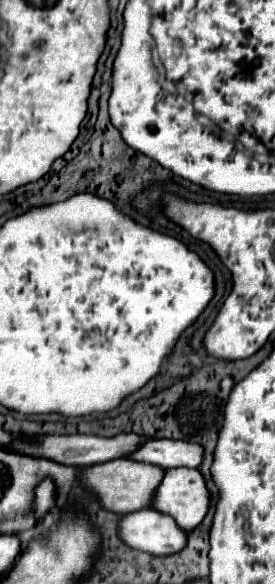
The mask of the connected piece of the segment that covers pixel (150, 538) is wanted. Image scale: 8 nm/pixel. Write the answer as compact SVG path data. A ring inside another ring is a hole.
M140 509L126 513L118 521L118 537L132 549L152 555L170 555L186 545L186 531L182 531L172 517L154 509Z

